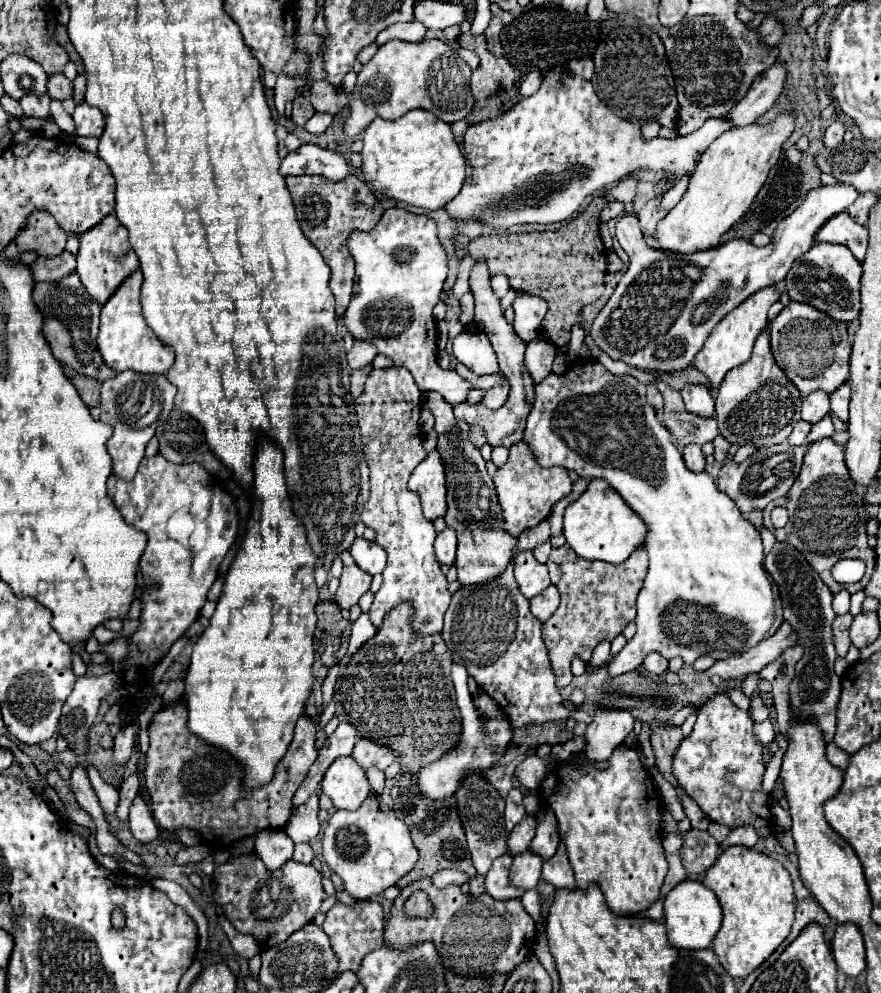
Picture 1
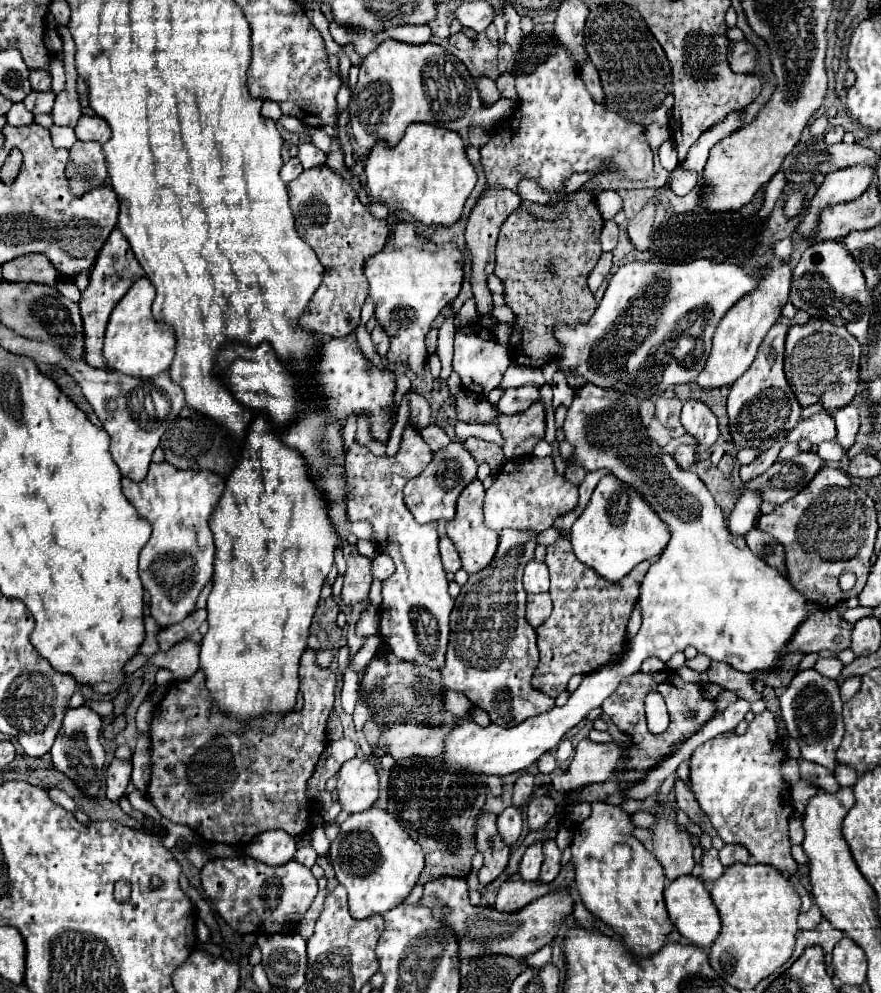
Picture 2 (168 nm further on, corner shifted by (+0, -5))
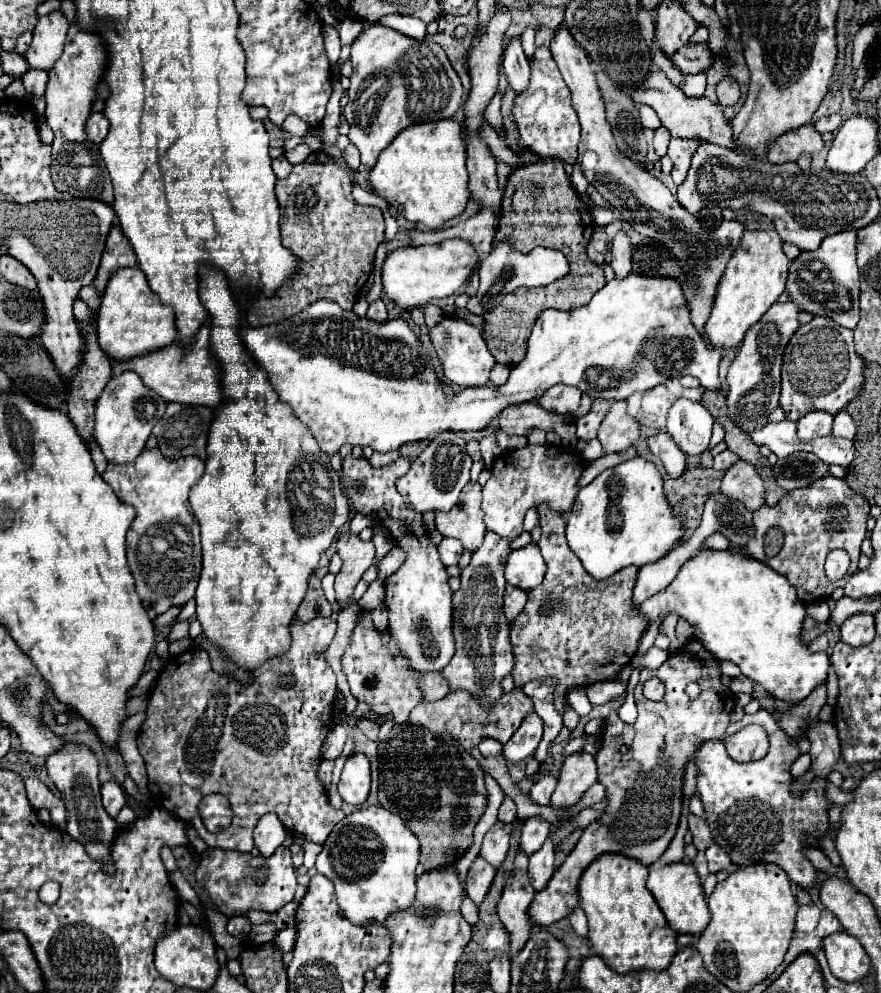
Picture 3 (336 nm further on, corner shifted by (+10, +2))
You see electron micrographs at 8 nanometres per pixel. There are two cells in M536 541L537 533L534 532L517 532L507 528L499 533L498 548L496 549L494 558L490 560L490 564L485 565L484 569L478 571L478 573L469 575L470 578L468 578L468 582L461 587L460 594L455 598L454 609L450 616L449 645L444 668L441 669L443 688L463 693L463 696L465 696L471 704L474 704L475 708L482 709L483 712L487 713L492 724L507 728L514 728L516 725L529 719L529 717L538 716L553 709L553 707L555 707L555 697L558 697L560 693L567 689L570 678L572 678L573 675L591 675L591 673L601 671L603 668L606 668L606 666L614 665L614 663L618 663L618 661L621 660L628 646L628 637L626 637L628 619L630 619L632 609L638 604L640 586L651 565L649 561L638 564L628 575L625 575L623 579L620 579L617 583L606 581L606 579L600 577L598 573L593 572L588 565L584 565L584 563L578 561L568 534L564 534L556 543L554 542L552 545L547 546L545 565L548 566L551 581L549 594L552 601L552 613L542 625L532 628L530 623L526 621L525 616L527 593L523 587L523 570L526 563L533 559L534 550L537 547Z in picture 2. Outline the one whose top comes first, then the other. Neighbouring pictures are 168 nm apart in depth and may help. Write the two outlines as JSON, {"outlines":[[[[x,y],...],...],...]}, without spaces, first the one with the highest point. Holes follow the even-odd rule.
{"outlines":[[[[507,528],[499,533],[498,548],[490,564],[469,575],[455,598],[449,645],[441,669],[443,688],[463,693],[475,708],[487,713],[492,724],[507,728],[555,707],[555,698],[535,691],[531,685],[539,651],[535,628],[525,616],[527,593],[523,587],[523,570],[533,559],[536,541],[534,532]]],[[[564,534],[547,546],[545,565],[551,581],[552,613],[535,628],[539,663],[531,685],[535,691],[555,698],[567,689],[573,675],[591,675],[621,660],[628,646],[628,619],[638,604],[640,586],[651,562],[638,564],[617,583],[606,581],[578,561],[568,534]]]]}

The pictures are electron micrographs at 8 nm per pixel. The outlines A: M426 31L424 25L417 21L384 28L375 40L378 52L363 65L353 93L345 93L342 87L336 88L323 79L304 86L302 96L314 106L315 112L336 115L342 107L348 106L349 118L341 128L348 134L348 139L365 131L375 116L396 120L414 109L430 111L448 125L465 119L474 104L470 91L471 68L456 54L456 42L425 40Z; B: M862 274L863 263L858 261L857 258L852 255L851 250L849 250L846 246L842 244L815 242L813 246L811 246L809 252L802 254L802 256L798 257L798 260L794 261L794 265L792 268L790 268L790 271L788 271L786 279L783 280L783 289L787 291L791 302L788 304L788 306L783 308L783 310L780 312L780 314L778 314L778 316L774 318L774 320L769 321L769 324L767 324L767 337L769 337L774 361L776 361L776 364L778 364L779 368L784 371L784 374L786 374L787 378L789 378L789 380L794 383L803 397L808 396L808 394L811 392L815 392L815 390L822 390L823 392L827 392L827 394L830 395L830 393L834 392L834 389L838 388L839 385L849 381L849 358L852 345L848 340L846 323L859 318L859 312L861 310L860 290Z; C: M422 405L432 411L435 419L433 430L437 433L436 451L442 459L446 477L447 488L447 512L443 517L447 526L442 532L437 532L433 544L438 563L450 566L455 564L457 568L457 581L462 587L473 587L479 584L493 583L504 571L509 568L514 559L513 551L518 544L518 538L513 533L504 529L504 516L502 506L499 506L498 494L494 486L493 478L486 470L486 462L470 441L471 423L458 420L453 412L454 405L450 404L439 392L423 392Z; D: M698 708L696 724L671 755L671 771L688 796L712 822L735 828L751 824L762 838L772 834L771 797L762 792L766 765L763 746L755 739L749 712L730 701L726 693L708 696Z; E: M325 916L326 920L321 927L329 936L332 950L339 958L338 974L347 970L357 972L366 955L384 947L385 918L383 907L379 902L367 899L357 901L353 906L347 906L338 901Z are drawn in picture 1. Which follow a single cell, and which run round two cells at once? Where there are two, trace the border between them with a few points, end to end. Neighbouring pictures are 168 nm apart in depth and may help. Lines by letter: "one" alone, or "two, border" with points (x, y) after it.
A: two, border (423, 39), (411, 42), (394, 38), (379, 46)
B: two, border (791, 301), (808, 303), (820, 311), (824, 311), (834, 320), (845, 323)
C: two, border (448, 527), (456, 534), (455, 563)
D: one
E: one

